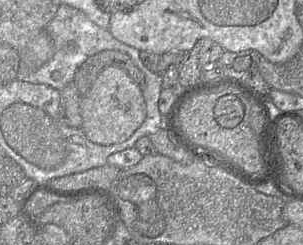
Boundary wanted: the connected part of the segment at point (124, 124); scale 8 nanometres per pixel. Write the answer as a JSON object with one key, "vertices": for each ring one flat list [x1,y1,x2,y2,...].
{"vertices":[[119,67,104,68,89,92,81,96,82,125,86,137,93,143,109,146,126,141,146,117,146,105,140,86]]}

